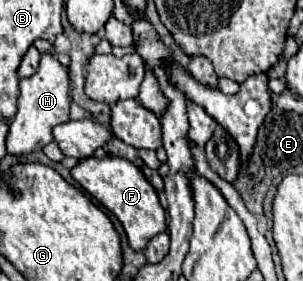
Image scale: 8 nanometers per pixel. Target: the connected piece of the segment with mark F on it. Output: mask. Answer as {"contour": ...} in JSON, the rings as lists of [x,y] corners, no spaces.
{"contour":[[[104,157],[104,159],[82,159],[74,169],[72,169],[72,177],[94,197],[98,199],[110,213],[114,213],[118,217],[118,221],[122,223],[126,237],[128,237],[128,245],[134,251],[142,251],[144,245],[148,245],[148,241],[152,237],[156,237],[158,233],[166,231],[166,211],[162,209],[160,201],[158,201],[158,193],[154,191],[154,187],[150,185],[150,181],[142,175],[142,171],[120,157]]]}

